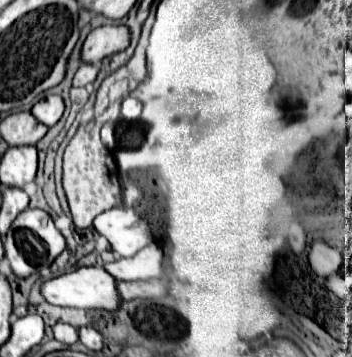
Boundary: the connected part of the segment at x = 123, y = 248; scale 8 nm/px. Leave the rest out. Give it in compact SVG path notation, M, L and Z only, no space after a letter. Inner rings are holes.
M123 174L121 189L125 208L113 208L99 214L93 222L93 228L111 242L115 254L127 258L145 244L153 242L153 234L149 224L137 212L141 190L127 174ZM139 236L143 236L143 240Z

